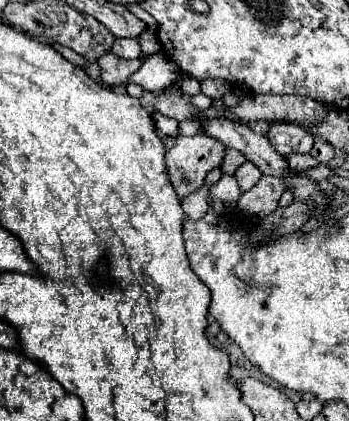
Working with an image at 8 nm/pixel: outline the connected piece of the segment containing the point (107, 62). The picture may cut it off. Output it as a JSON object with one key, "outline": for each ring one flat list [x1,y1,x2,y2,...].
{"outline":[[107,52,97,60,97,64,101,66,101,82,107,86,119,86,139,70,141,60,123,60,113,52]]}

